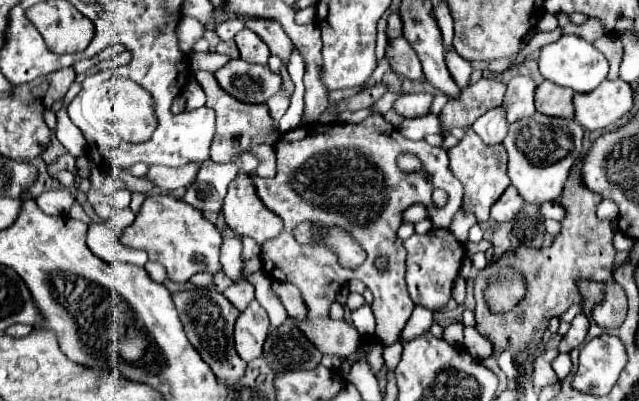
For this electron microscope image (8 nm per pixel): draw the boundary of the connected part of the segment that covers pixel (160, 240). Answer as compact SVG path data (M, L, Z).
M151 194L143 202L141 210L135 218L135 246L139 250L147 250L151 262L159 262L165 266L167 276L173 282L187 282L197 272L217 274L221 270L219 264L219 246L221 234L215 224L211 224L203 212L187 206L181 200L175 200L169 194Z

